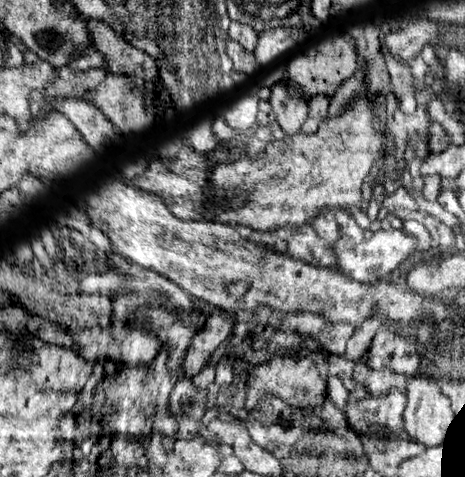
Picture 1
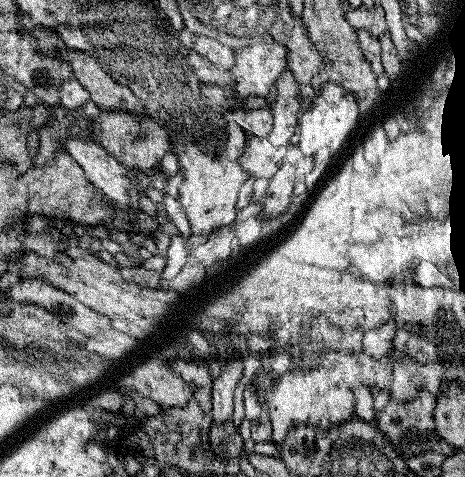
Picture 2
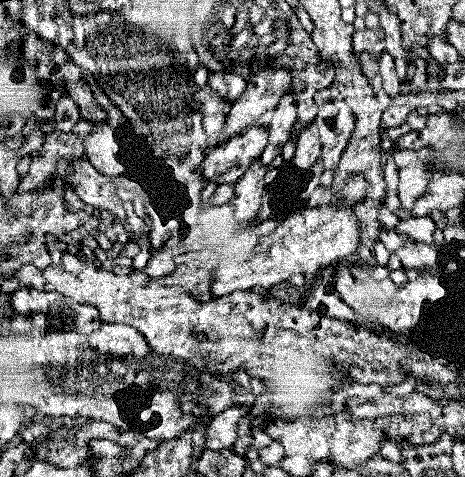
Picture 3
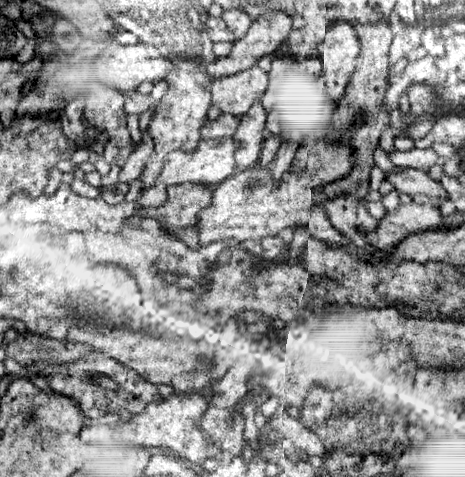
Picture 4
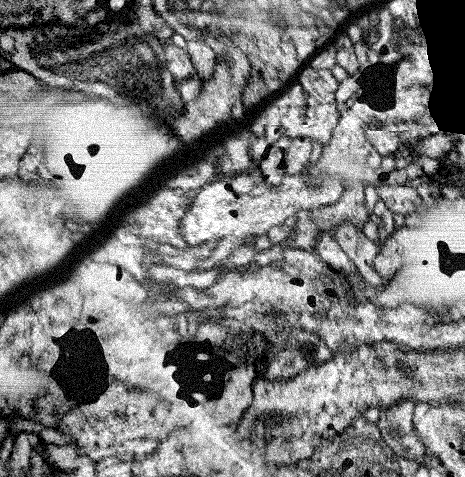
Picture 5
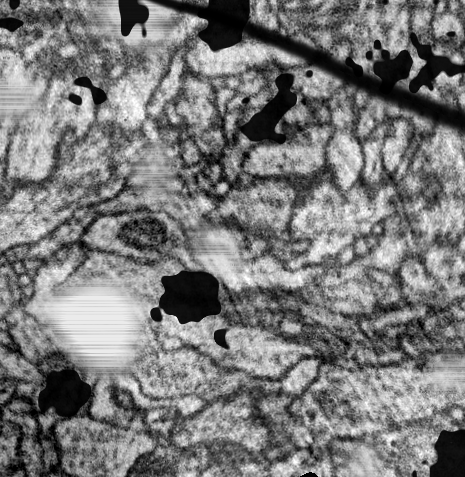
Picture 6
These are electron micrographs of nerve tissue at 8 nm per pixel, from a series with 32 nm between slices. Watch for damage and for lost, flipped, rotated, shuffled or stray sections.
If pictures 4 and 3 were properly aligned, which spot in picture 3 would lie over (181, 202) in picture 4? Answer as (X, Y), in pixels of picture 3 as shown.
(187, 267)

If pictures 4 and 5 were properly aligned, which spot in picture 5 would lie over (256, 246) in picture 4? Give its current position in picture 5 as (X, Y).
(262, 235)

